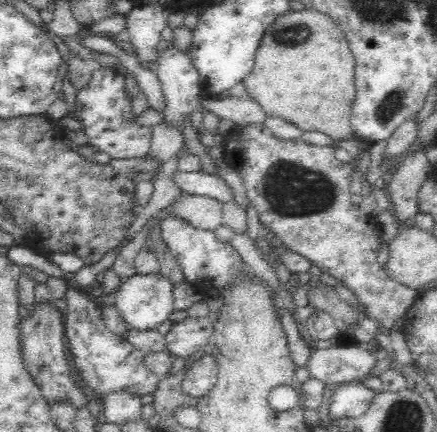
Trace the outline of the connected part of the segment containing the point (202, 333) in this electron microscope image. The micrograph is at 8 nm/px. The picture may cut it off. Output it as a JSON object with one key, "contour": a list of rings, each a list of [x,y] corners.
{"contour":[[[187,316],[173,322],[171,329],[164,335],[166,350],[173,357],[186,359],[200,347],[207,345],[213,334],[214,325],[209,316]]]}

